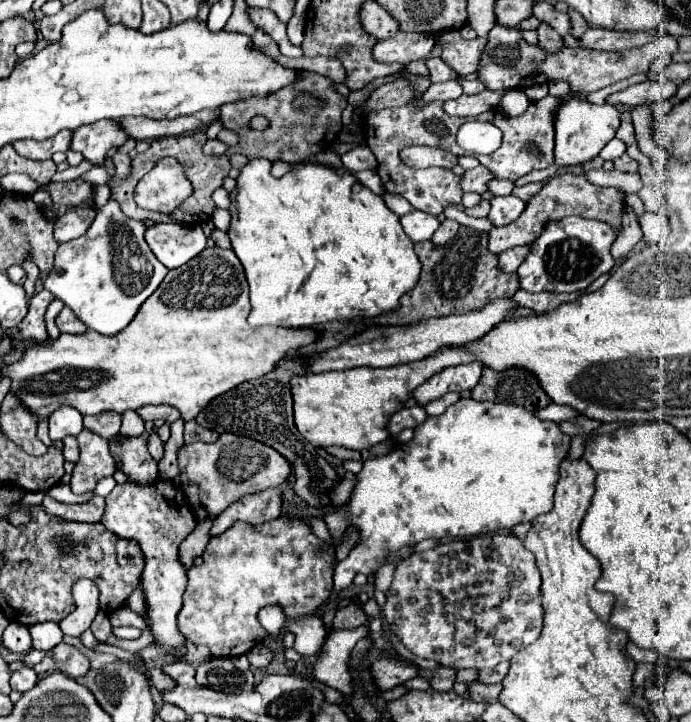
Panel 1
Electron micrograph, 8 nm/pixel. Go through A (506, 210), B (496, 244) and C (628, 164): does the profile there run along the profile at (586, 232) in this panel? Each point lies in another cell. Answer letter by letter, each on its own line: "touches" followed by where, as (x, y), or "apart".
A: apart
B: touches (578, 215)
C: apart

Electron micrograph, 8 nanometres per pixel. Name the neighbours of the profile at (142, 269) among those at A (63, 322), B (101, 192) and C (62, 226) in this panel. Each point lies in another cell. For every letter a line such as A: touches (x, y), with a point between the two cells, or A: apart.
A: touches (77, 316)
B: touches (104, 204)
C: touches (82, 234)

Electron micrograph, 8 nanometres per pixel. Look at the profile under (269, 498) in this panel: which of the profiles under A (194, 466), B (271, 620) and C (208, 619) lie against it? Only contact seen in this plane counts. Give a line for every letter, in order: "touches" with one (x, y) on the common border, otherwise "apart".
A: touches (244, 497)
B: apart
C: touches (244, 523)

